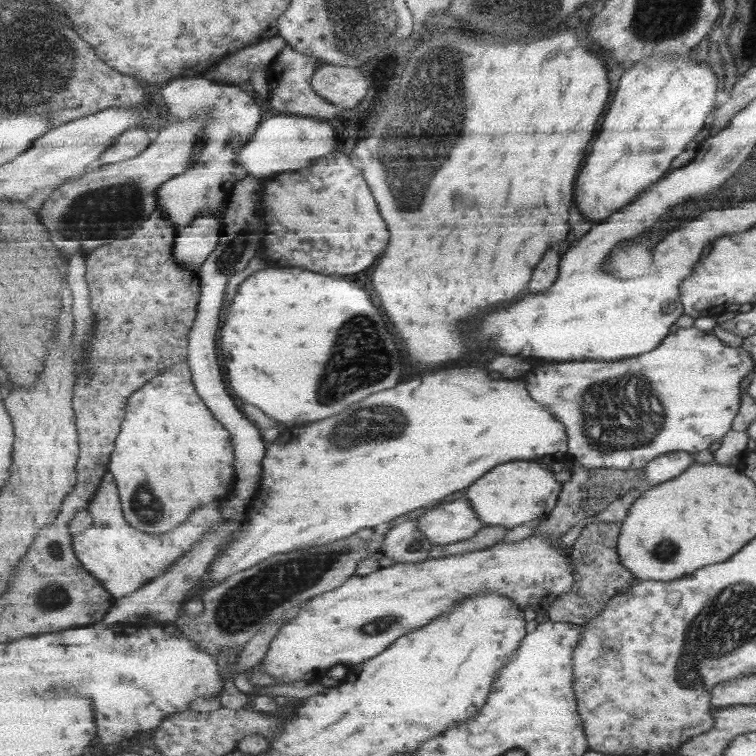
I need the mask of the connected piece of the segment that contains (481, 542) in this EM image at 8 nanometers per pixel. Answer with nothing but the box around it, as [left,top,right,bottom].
[429,525,507,559]

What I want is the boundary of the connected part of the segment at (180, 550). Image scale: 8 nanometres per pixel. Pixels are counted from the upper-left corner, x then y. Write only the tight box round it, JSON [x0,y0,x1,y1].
[73,470,223,600]

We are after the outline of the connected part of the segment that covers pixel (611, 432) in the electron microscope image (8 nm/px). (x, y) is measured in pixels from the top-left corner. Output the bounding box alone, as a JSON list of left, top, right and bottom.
[527,327,753,470]

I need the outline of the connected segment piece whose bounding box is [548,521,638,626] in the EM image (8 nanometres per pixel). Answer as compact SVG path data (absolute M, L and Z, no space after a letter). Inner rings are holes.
M593 521L581 530L571 547L571 558L577 566L574 572L575 584L567 594L558 596L557 601L550 606L548 613L551 621L581 626L589 623L605 610L614 596L626 593L637 583L636 576L620 561L617 545L621 531L622 525L601 521Z

